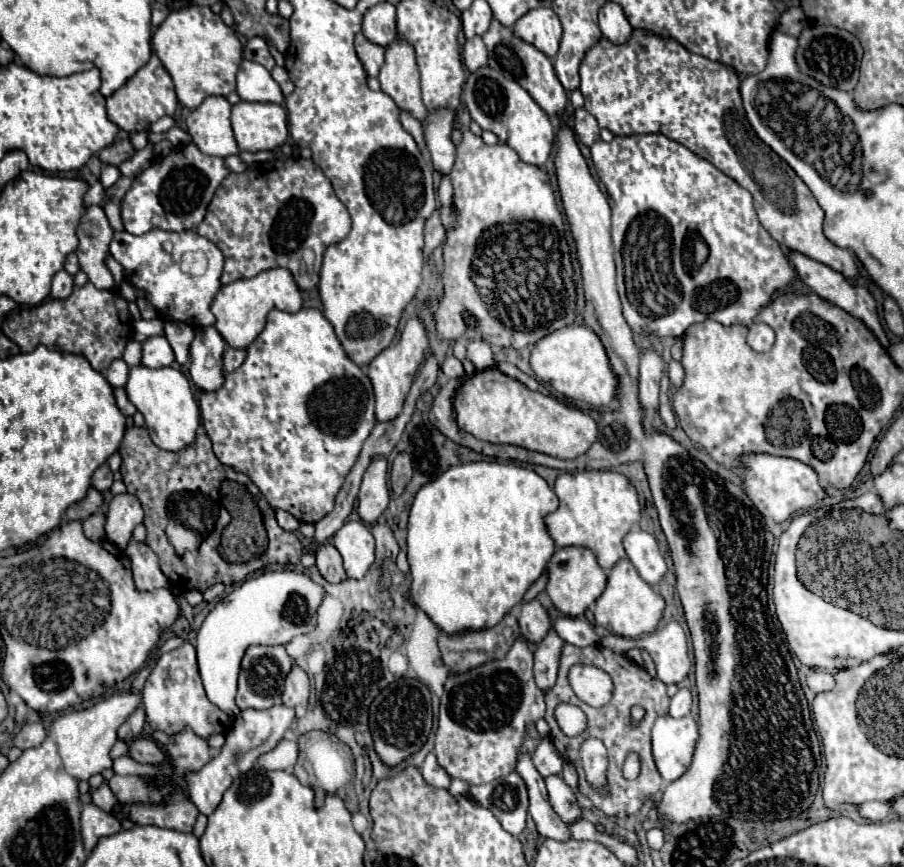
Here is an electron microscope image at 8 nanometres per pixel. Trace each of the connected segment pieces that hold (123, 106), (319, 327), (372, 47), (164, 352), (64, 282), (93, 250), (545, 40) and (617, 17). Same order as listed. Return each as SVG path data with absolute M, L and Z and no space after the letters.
M152 55L150 61L132 79L126 81L126 85L122 85L114 95L106 97L106 113L110 121L116 123L126 133L148 129L150 123L158 121L160 117L174 115L176 105L178 105L178 99L174 93L172 79L156 55Z
M272 309L268 313L268 321L266 321L264 331L246 349L244 363L234 373L224 375L224 385L218 391L204 391L202 393L202 397L200 397L200 413L202 413L202 425L204 425L206 435L210 437L212 445L214 445L214 453L216 453L218 461L228 465L228 467L232 467L234 471L246 473L254 481L254 485L260 489L260 493L264 495L264 499L268 501L268 505L272 509L284 509L284 511L288 511L290 515L294 515L302 523L318 523L322 517L326 517L334 509L336 493L340 491L346 475L350 473L352 465L356 463L356 457L358 457L366 437L370 435L372 427L376 425L376 419L374 419L374 393L372 393L370 379L366 377L364 369L360 369L358 365L354 365L346 357L342 345L338 343L336 335L334 335L334 329L332 329L330 321L318 309L300 309L298 313L286 313L286 311Z
M362 33L356 35L354 43L356 43L356 53L358 53L358 57L360 57L366 73L368 73L370 77L376 77L376 75L378 75L378 69L380 69L382 63L384 63L384 51L386 51L386 49L384 49L382 45L376 45L376 43L368 41Z
M164 335L148 337L142 343L142 365L144 367L166 367L174 361L174 353Z
M62 269L52 279L52 293L50 293L50 297L52 299L66 299L66 297L70 297L72 287L74 287L72 277Z
M88 207L86 215L82 217L78 225L78 261L82 271L88 275L88 279L98 287L98 289L114 289L114 279L110 269L106 267L106 257L110 255L110 241L112 241L112 227L108 223L106 213L102 207Z
M540 7L520 17L514 23L512 33L514 37L520 37L522 41L534 45L538 51L542 51L546 57L552 59L558 53L558 45L562 39L562 25L552 9Z
M606 1L606 5L600 9L598 19L600 19L600 31L610 43L624 45L632 37L632 27L626 21L620 5Z

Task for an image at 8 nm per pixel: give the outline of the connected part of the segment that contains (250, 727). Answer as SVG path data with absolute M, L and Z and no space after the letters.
M274 705L270 709L244 709L236 717L230 733L226 735L226 743L220 749L220 753L216 757L212 757L212 761L206 763L198 773L188 773L186 775L192 803L198 807L198 811L202 815L208 817L210 813L214 813L214 809L222 801L224 791L232 785L234 777L238 777L240 773L246 773L248 769L252 769L254 761L262 753L270 751L284 737L284 731L292 727L294 717L296 717L294 709L286 707L286 705Z

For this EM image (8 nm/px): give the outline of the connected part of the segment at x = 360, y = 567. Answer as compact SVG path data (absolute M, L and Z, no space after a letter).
M348 521L332 537L334 547L344 559L344 569L350 579L362 579L374 563L374 537L362 521Z

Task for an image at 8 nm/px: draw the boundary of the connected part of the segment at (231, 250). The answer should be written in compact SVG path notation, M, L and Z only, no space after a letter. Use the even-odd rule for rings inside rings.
M286 157L268 161L264 173L230 173L216 189L206 217L196 231L224 253L222 285L256 277L260 271L284 267L292 273L300 291L312 291L318 285L322 255L328 245L348 235L350 215L334 195L330 179L312 159ZM306 249L314 253L310 267L304 261Z

